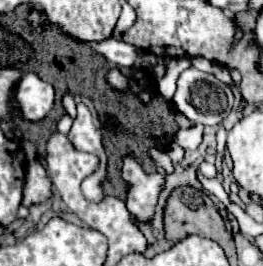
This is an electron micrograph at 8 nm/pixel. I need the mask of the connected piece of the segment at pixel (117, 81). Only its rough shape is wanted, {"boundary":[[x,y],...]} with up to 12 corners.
{"boundary":[[117,67],[107,74],[107,81],[116,91],[129,91],[131,79]]}

